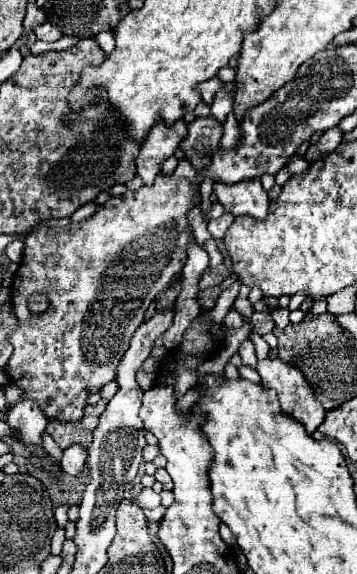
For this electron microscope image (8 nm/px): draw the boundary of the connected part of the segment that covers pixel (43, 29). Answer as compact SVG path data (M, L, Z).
M43 23L41 27L37 27L37 29L35 29L35 35L37 35L37 39L41 39L41 41L57 41L57 39L63 37L61 29L55 27L55 25L51 25L51 23Z

